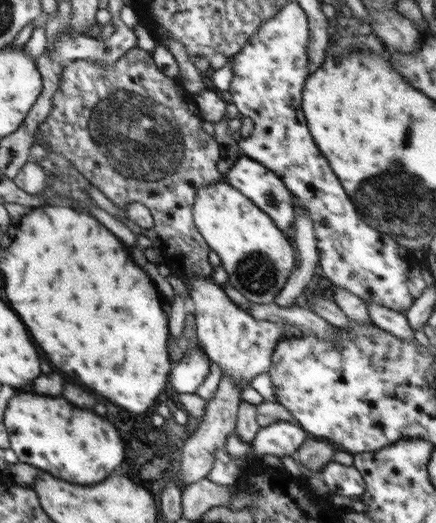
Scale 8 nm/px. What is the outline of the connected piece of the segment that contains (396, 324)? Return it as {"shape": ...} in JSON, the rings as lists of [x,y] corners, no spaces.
{"shape":[[[368,303],[367,309],[371,322],[380,330],[405,341],[414,339],[415,332],[410,328],[405,313],[374,303]]]}

